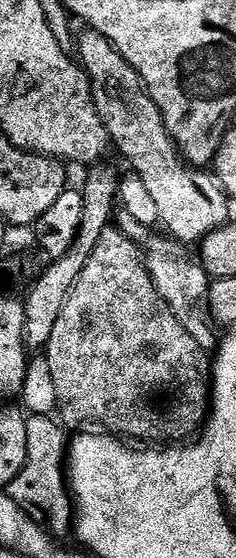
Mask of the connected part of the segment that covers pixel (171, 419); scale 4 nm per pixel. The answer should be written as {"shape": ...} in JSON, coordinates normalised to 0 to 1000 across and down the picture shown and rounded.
{"shape":[[[492,405],[449,409],[436,427],[419,427],[419,441],[403,441],[352,491],[335,491],[301,527],[250,556],[250,577],[233,577],[233,591],[216,591],[216,606],[199,618],[199,633],[208,631],[199,668],[225,679],[250,744],[258,742],[284,758],[360,760],[343,763],[424,763],[500,783],[542,785],[564,792],[784,792],[864,762],[877,751],[877,740],[894,729],[894,681],[873,661],[869,667],[852,661],[856,627],[835,622],[826,608],[809,606],[809,600],[775,588],[712,541],[674,530],[657,505],[631,495],[631,486],[619,480],[602,446],[581,446],[547,428],[551,425]]]}

